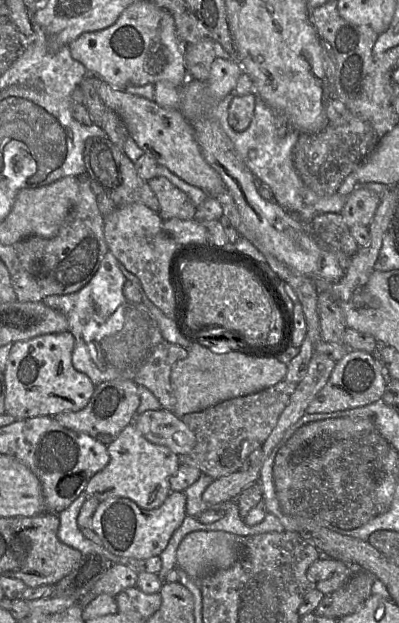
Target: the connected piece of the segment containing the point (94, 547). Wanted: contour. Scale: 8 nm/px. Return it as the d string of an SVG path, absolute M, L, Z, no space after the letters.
M84 491L71 503L68 508L57 514L60 520L58 538L65 545L80 551L82 555L96 553L105 556L113 564L125 564L127 566L127 561L130 558L123 558L114 555L103 545L93 543L81 533L77 524L77 519L81 507L86 500L87 496Z

